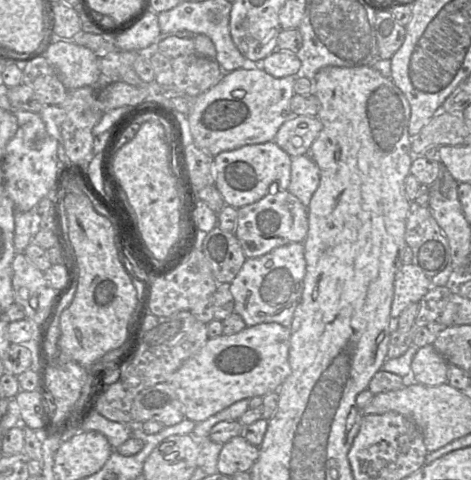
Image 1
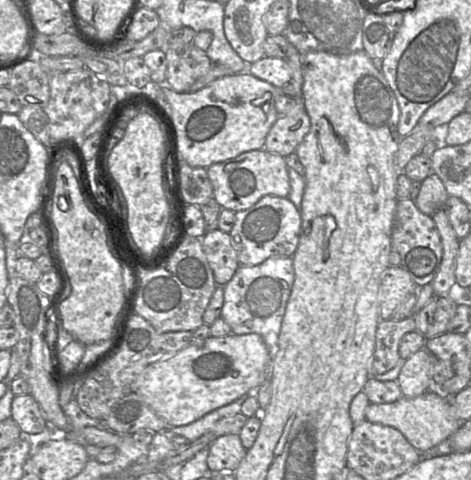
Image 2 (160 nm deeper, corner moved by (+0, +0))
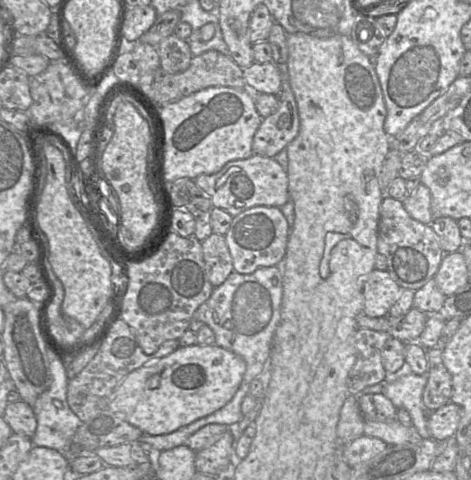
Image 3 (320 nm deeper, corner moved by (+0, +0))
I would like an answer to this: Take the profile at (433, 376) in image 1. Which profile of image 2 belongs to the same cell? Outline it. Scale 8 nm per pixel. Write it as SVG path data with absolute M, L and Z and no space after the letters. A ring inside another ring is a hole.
M421 349L412 354L405 363L398 376L398 384L405 398L415 398L431 388L432 354Z

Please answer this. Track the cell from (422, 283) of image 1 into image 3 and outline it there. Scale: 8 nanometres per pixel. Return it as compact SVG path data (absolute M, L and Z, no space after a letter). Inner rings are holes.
M387 270L371 271L363 280L362 292L364 298L363 314L371 318L387 316L390 308L404 289L394 281Z

